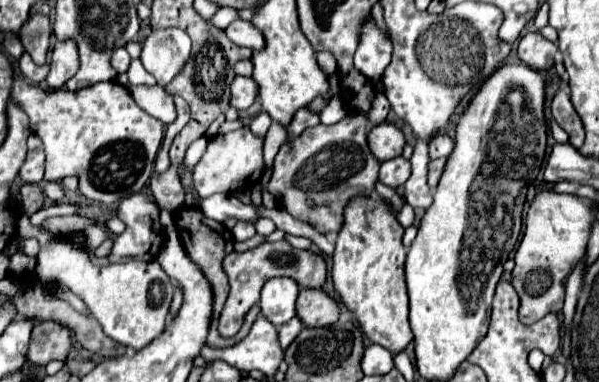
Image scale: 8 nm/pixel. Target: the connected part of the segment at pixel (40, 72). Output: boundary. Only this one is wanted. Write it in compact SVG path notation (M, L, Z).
M24 54L24 56L20 58L20 70L22 70L22 74L24 74L28 80L32 80L34 84L42 84L44 78L46 78L46 74L48 74L48 64L36 66L36 64L32 62L32 58L30 58L28 54Z

